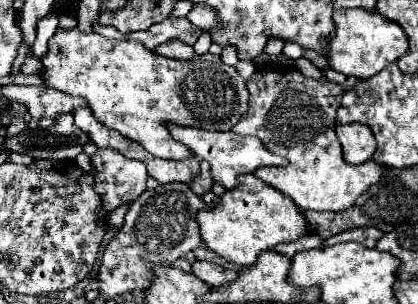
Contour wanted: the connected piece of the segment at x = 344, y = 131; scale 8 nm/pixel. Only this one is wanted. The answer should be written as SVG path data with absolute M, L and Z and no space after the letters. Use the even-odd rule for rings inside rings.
M337 124L337 138L343 146L343 156L351 164L361 164L373 158L375 136L369 126L363 124Z

